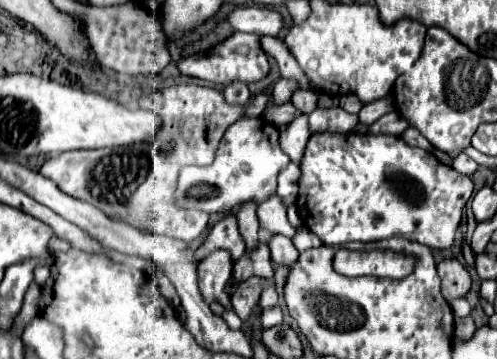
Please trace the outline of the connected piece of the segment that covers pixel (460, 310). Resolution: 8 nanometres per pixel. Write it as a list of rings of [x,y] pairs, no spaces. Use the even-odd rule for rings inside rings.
[[[458,297],[458,299],[450,301],[450,307],[456,317],[466,317],[470,313],[470,303],[466,301],[466,297]]]

